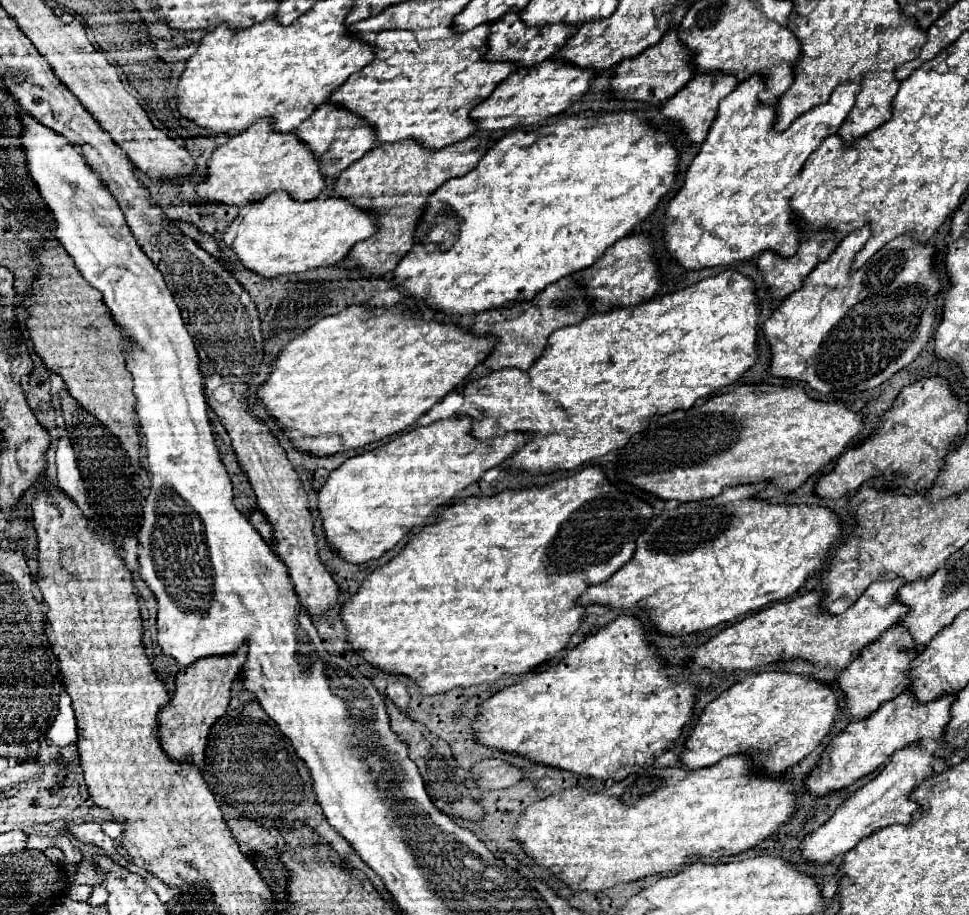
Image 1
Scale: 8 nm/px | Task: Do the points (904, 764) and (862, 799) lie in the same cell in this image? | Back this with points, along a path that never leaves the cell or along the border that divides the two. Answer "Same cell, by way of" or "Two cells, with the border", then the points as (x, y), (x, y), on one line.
Same cell, by way of (885, 782)

